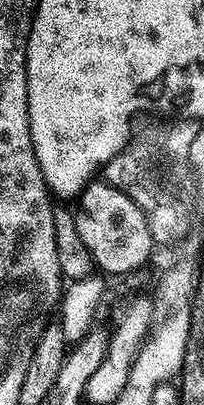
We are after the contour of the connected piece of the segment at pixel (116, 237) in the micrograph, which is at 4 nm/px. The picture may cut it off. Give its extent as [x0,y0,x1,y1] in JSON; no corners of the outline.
[75,178,155,277]

